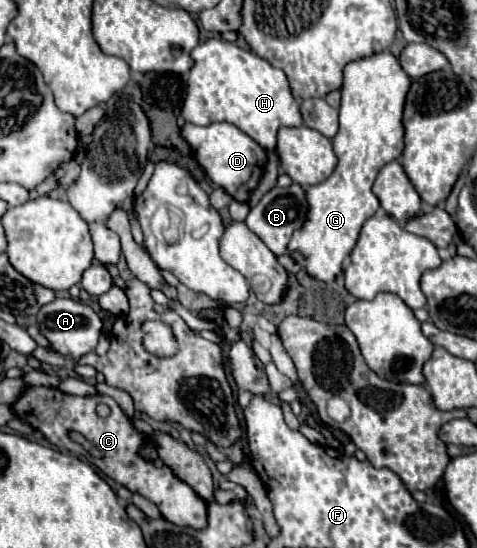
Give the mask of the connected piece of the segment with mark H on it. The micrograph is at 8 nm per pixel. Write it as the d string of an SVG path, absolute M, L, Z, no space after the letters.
M207 39L191 51L191 57L195 65L189 75L187 97L181 109L185 121L195 125L217 121L233 123L267 151L277 147L277 131L281 127L303 125L299 101L291 93L287 75L265 59L225 39Z

